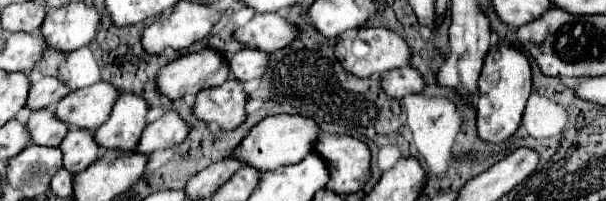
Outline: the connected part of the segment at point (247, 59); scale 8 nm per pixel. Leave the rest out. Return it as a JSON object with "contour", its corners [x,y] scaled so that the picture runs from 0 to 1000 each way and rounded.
{"contour":[[[404,234],[398,254],[391,254],[378,303],[378,343],[381,343],[381,383],[398,393],[398,403],[411,403],[421,383],[431,383],[441,333],[444,333],[444,274],[441,254],[431,254],[424,234]]]}

